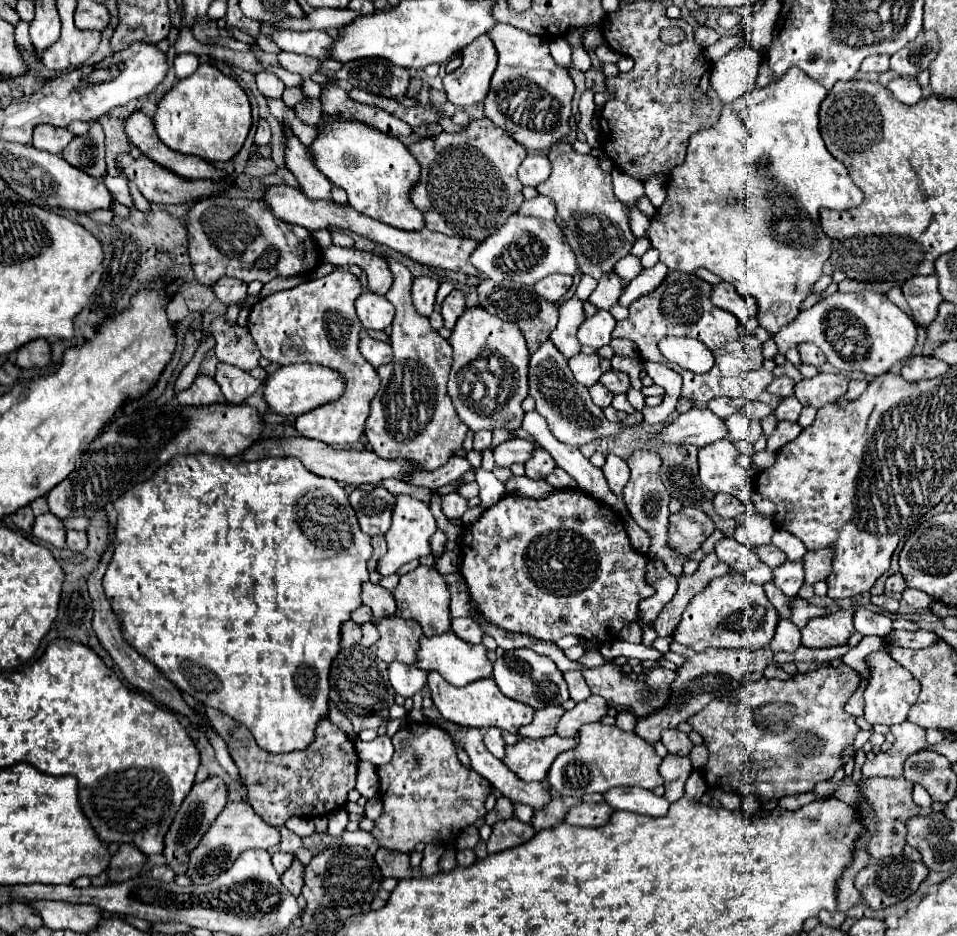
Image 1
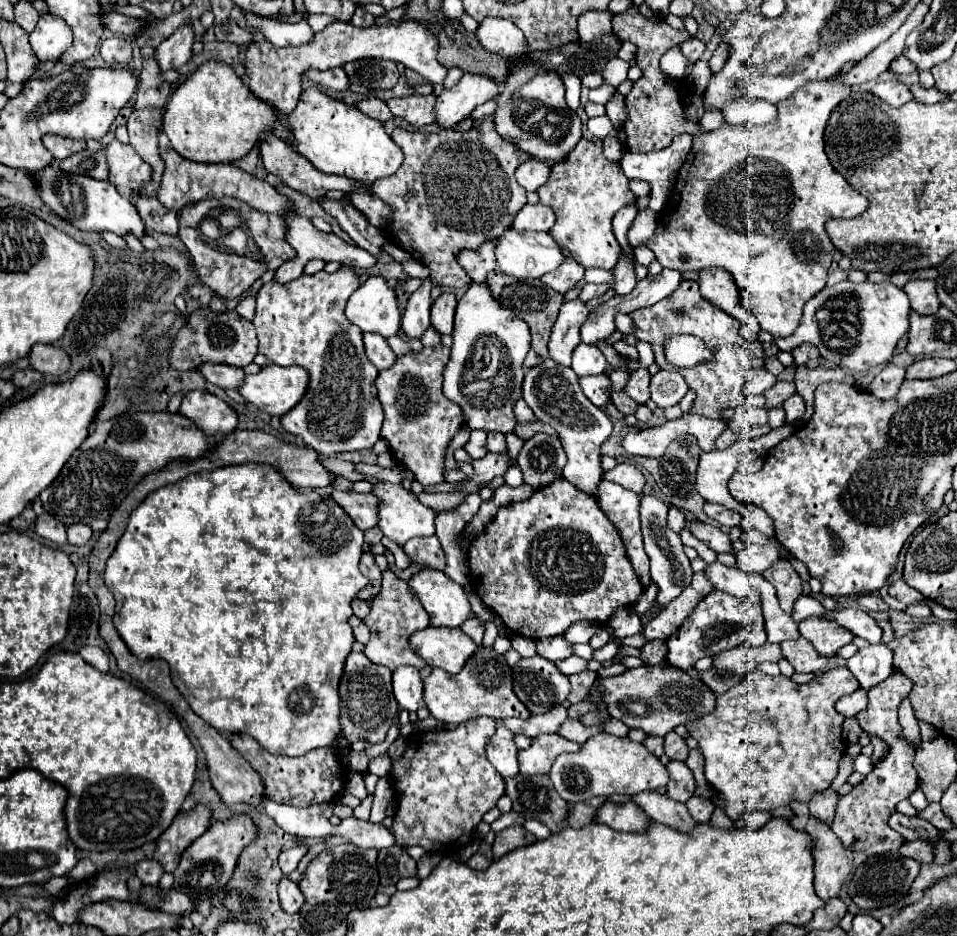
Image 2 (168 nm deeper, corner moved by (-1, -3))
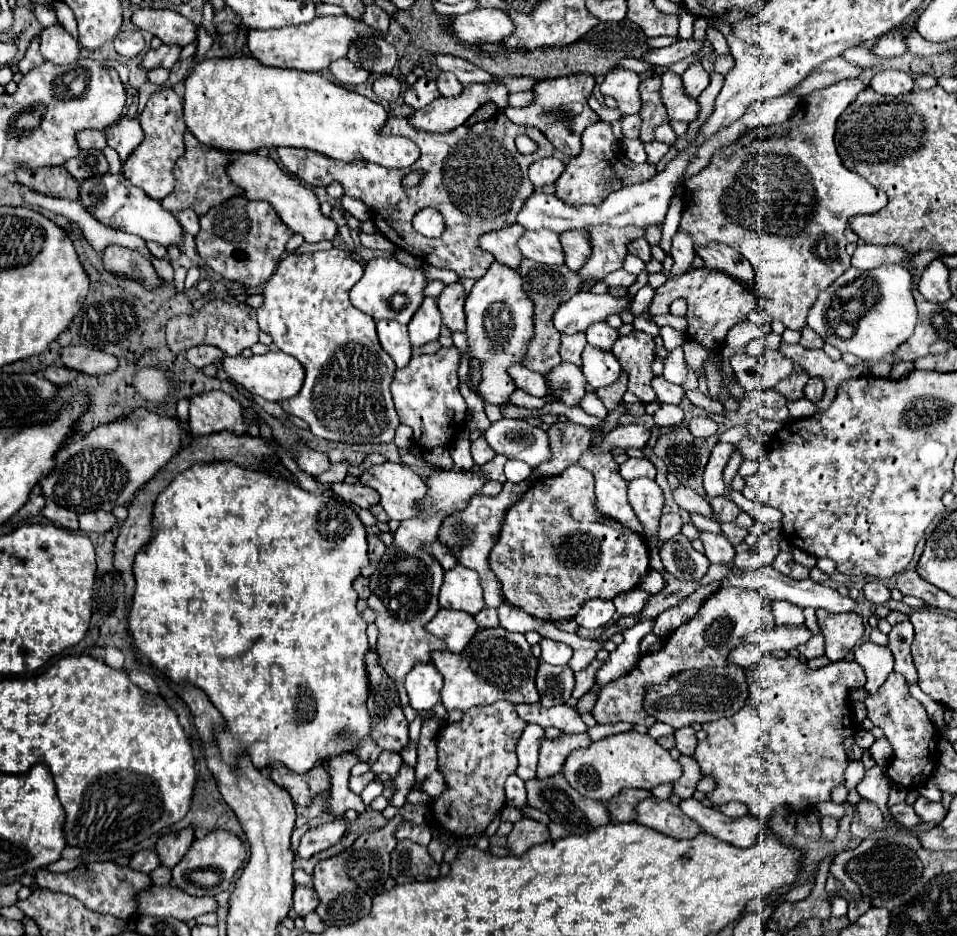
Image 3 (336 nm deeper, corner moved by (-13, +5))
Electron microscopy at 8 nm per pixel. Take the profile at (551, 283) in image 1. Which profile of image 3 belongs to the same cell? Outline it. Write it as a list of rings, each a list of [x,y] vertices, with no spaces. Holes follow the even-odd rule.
[[[569,230],[569,232],[563,232],[559,238],[561,238],[561,246],[565,250],[567,268],[577,272],[579,266],[583,266],[583,262],[587,262],[587,258],[591,256],[589,232],[587,230]]]

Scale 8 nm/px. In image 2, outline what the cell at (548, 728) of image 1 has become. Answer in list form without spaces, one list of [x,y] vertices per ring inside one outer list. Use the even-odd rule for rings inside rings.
[[[557,706],[557,708],[553,708],[553,710],[549,710],[547,714],[541,714],[541,716],[531,716],[529,720],[507,718],[507,720],[503,720],[503,724],[513,734],[525,734],[529,738],[535,738],[535,736],[541,736],[541,734],[557,732],[559,726],[565,722],[565,718],[567,718],[567,710],[563,706]]]

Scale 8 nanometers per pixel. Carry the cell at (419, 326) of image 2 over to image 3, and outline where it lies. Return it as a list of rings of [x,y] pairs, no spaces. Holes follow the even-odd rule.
[[[425,298],[423,306],[415,312],[415,318],[409,322],[409,338],[413,348],[421,348],[427,342],[439,338],[441,314],[435,298]]]

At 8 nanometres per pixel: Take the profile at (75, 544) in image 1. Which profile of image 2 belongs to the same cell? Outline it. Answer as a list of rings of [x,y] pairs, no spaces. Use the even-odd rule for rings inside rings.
[[[71,524],[67,528],[67,540],[73,546],[83,546],[91,538],[91,528],[87,524]]]

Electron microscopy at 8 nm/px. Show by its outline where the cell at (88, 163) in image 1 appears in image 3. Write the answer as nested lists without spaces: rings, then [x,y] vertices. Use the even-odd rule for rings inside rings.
[[[81,150],[75,158],[67,160],[63,166],[77,182],[83,182],[87,178],[93,178],[109,170],[107,160],[101,150]]]

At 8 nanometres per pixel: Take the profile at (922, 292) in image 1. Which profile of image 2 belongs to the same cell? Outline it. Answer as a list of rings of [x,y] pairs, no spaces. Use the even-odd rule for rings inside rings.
[[[911,280],[905,284],[905,294],[909,296],[911,310],[917,314],[937,314],[939,310],[939,298],[935,290],[935,280]]]

